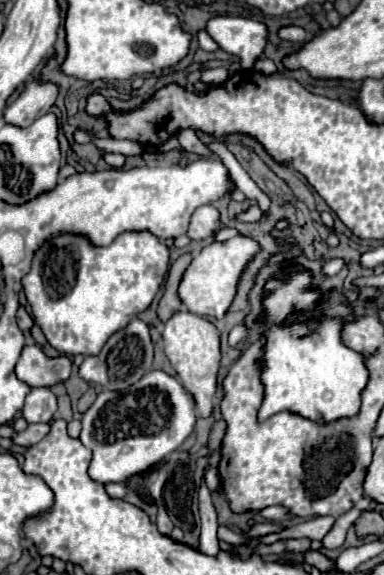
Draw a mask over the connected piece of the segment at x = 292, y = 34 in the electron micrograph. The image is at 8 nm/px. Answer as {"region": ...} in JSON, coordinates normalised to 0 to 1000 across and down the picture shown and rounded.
{"region":[[[753,45],[753,49],[737,49],[732,56],[727,56],[727,63],[737,66],[737,70],[763,70],[763,73],[789,73],[794,70],[794,52],[789,49],[773,49],[773,45]]]}

